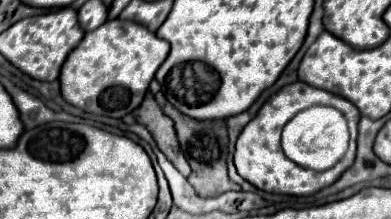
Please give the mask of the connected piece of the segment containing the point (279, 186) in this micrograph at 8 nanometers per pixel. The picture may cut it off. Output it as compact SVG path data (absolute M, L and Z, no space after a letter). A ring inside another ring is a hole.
M296 81L290 83L286 87L282 87L278 93L274 93L258 111L258 115L242 129L238 141L236 141L236 153L234 153L234 165L238 169L238 173L250 181L254 187L268 191L268 193L280 193L280 195L314 195L316 191L332 185L352 163L356 157L356 137L358 137L358 121L360 121L360 111L344 97L338 97L334 93L328 93L324 89L316 89L308 83ZM314 105L330 105L338 111L344 113L344 117L348 119L350 125L350 147L344 155L344 159L340 159L340 163L336 163L336 167L324 171L324 173L314 173L312 169L304 169L300 165L296 165L294 161L290 161L282 147L280 147L280 133L284 129L284 125L300 111L314 107Z

